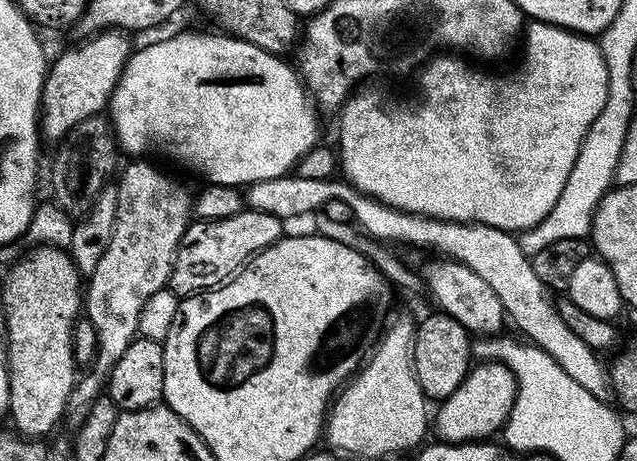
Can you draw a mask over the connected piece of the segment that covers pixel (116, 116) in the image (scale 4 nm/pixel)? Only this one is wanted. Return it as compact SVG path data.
M178 33L175 37L166 37L163 41L154 41L142 50L131 52L126 66L122 68L120 79L110 96L108 106L108 120L114 131L114 140L118 142L121 152L134 153L130 155L150 155L155 149L158 153L167 153L174 161L195 169L211 185L232 185L235 187L249 187L256 181L267 181L277 177L287 176L290 169L299 164L302 158L319 144L318 121L314 118L316 112L311 98L306 92L305 84L293 68L285 65L281 56L264 51L256 47L251 41L244 41L241 37L225 35L220 37L216 33Z

